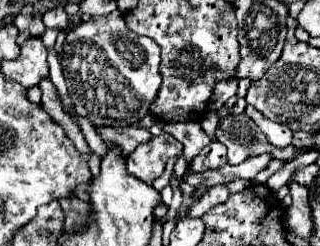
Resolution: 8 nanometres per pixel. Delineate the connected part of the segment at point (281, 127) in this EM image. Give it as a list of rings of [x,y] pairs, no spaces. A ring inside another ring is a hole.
[[[246,105],[244,113],[246,113],[250,119],[254,119],[254,123],[258,123],[258,127],[262,129],[262,133],[268,137],[268,141],[270,141],[272,145],[276,145],[276,147],[286,147],[286,145],[292,143],[292,131],[290,131],[290,127],[286,127],[284,123],[274,123],[274,121],[270,121],[270,119],[266,119],[260,111],[256,111],[256,109],[250,107],[250,105]]]

